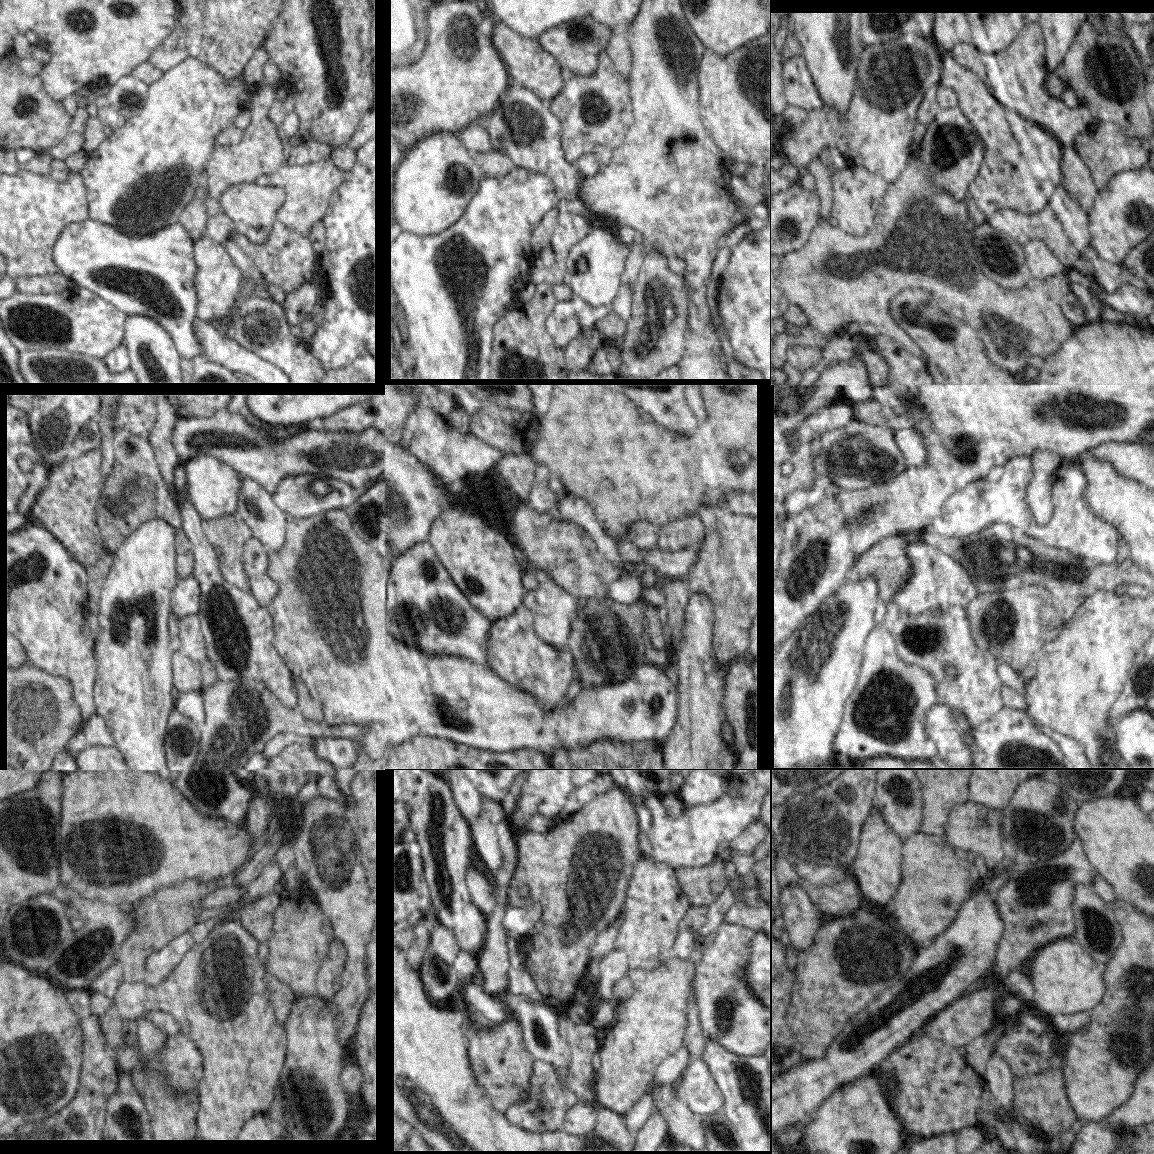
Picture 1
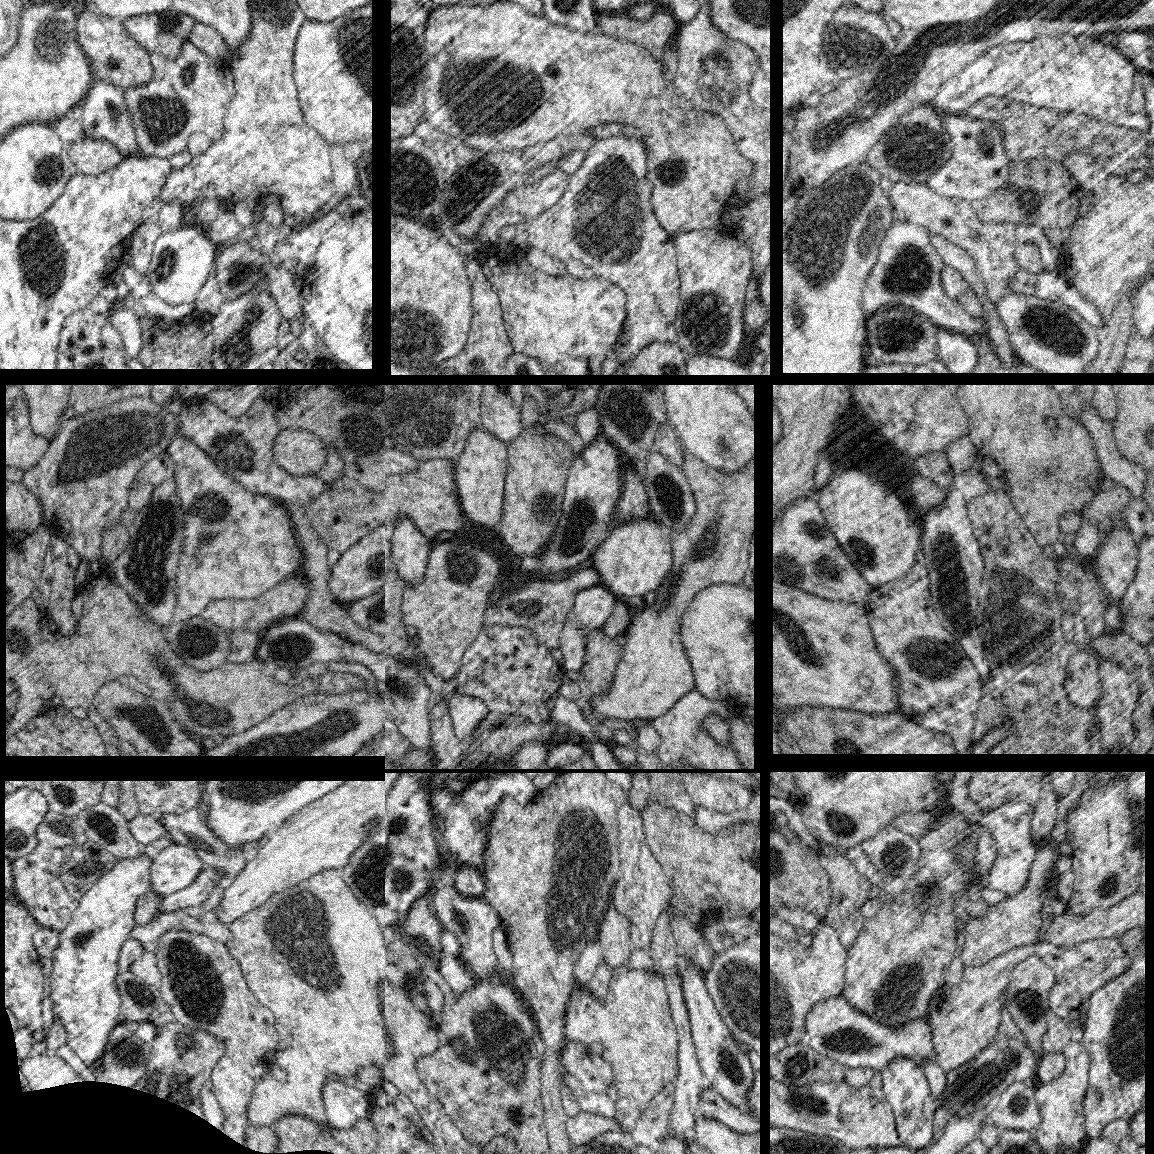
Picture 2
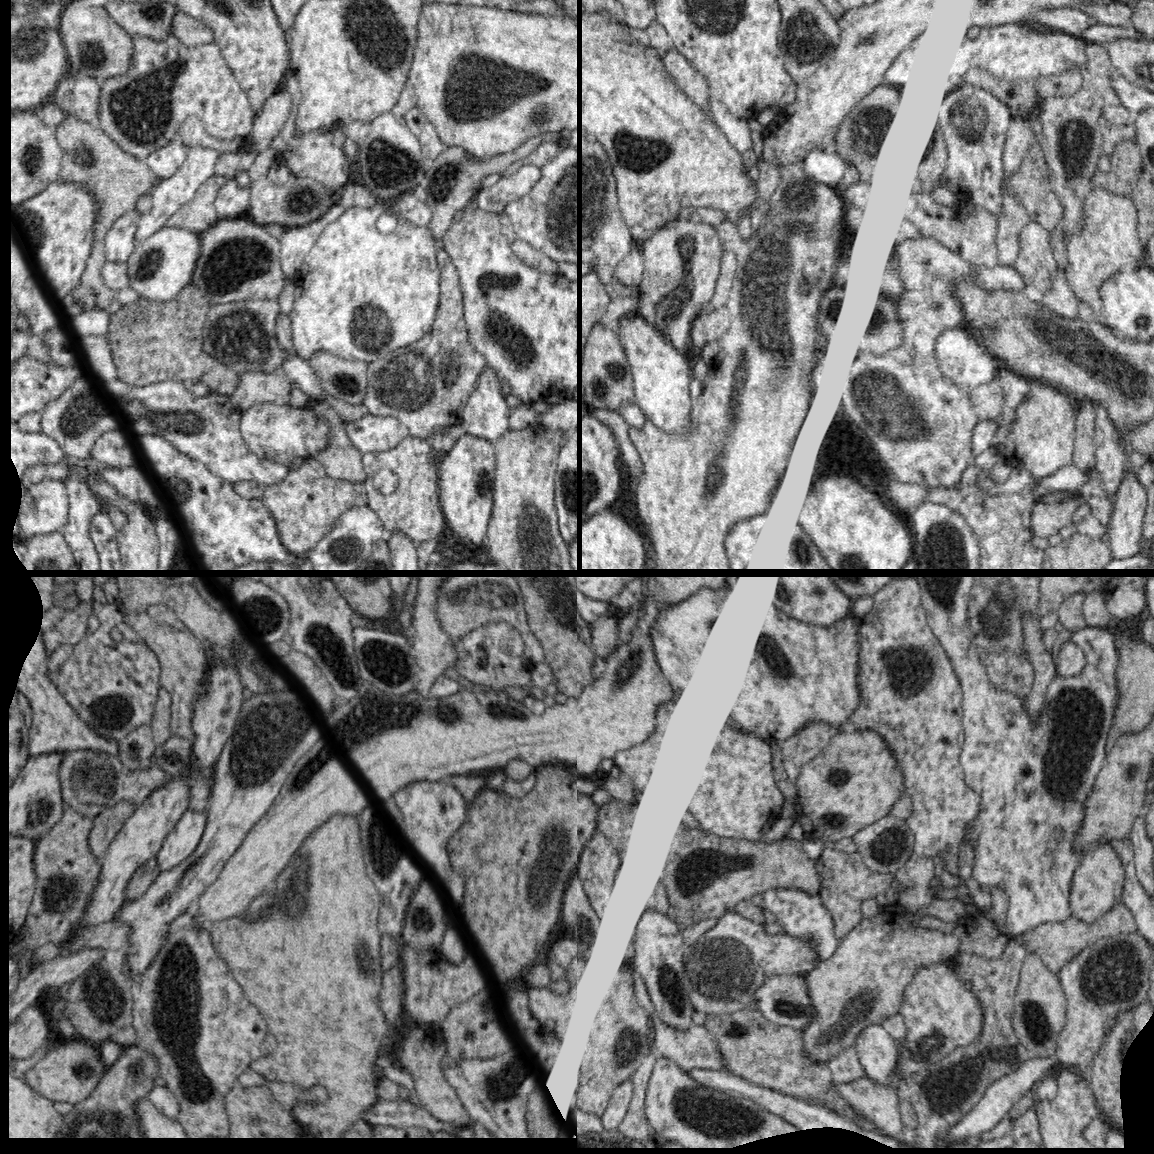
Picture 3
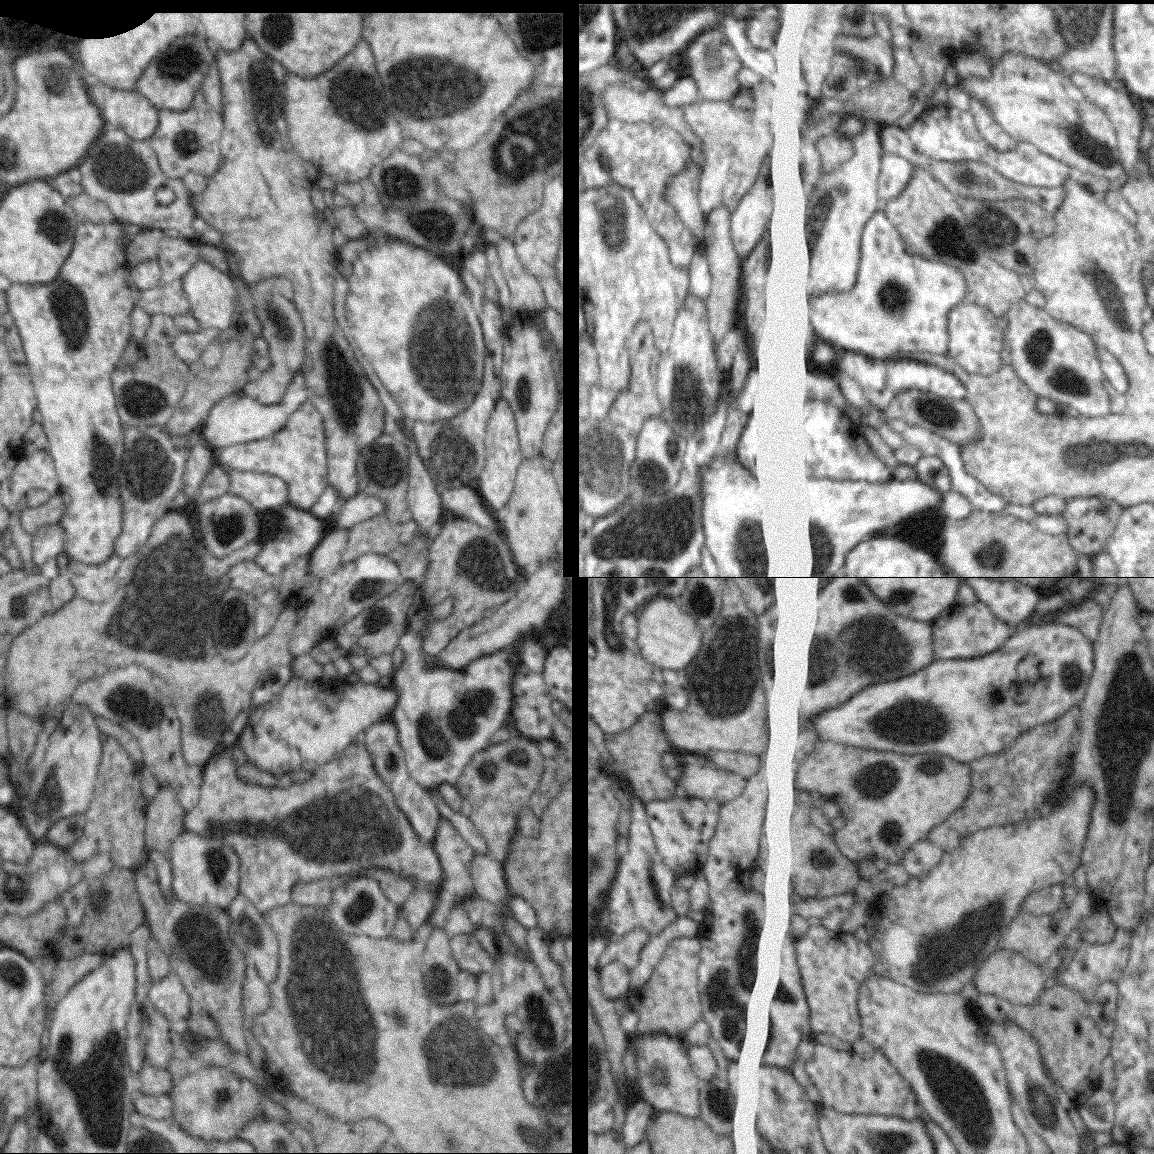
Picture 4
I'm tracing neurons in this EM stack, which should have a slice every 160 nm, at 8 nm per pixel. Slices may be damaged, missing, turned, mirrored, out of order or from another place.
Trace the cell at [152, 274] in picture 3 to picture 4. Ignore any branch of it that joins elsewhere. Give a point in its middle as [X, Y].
[211, 292]

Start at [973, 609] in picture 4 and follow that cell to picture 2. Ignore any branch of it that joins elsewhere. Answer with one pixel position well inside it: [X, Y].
[941, 684]

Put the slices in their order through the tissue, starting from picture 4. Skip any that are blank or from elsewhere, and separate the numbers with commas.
4, 1, 2, 3

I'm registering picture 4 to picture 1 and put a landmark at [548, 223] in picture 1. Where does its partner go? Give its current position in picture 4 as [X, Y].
[144, 248]

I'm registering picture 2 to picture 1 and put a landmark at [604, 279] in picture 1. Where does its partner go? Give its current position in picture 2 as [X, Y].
[197, 280]

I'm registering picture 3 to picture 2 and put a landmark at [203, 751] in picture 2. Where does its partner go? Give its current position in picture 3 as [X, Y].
[238, 703]

